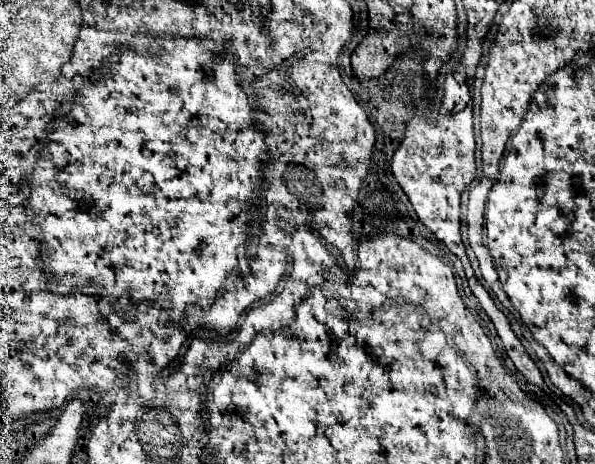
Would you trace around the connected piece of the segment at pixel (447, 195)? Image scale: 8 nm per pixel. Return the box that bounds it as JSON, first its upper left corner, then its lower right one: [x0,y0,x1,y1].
[391,75,543,387]

